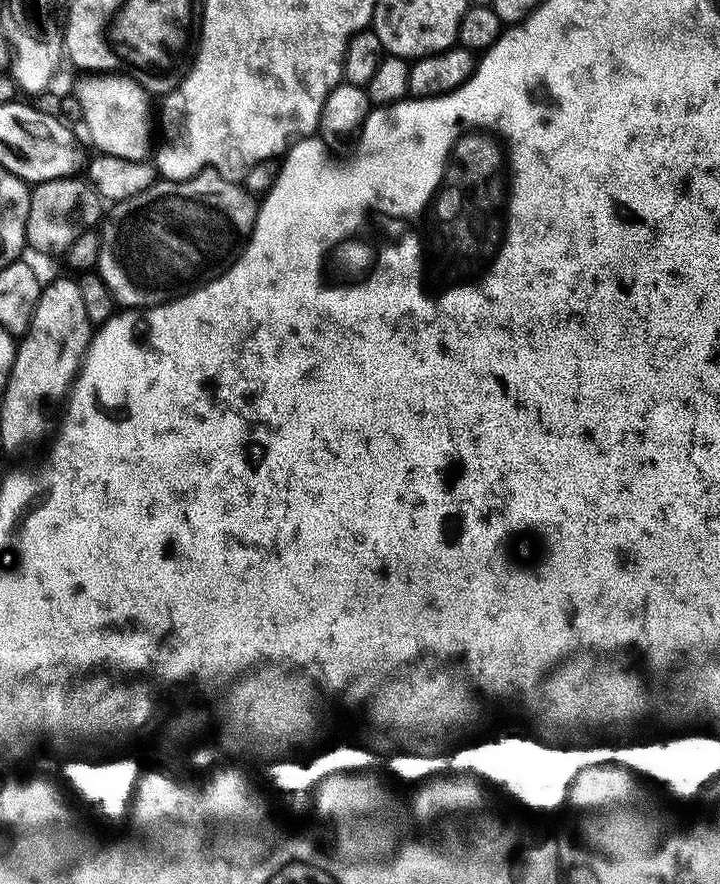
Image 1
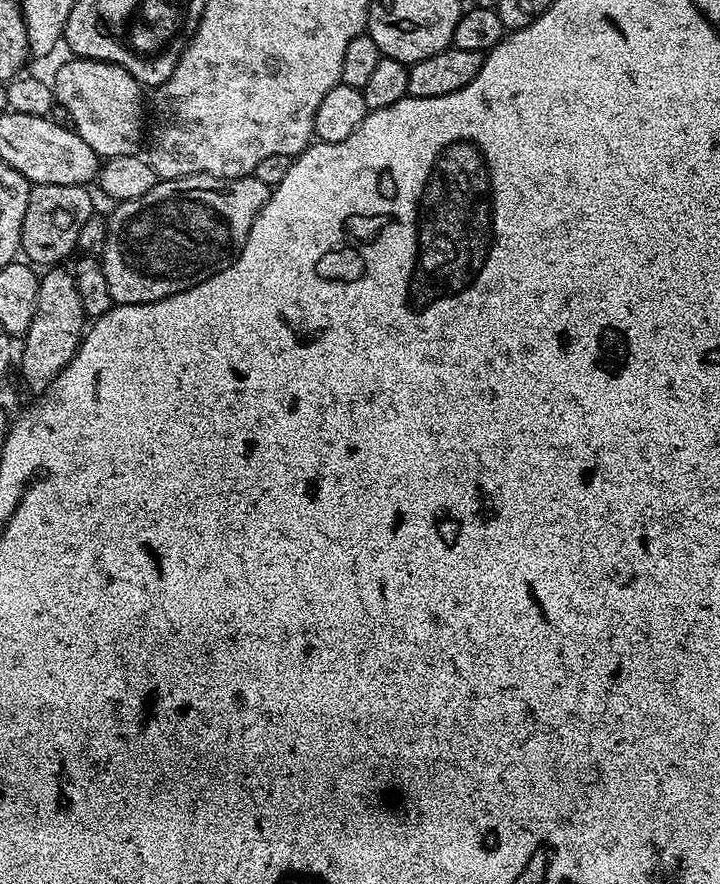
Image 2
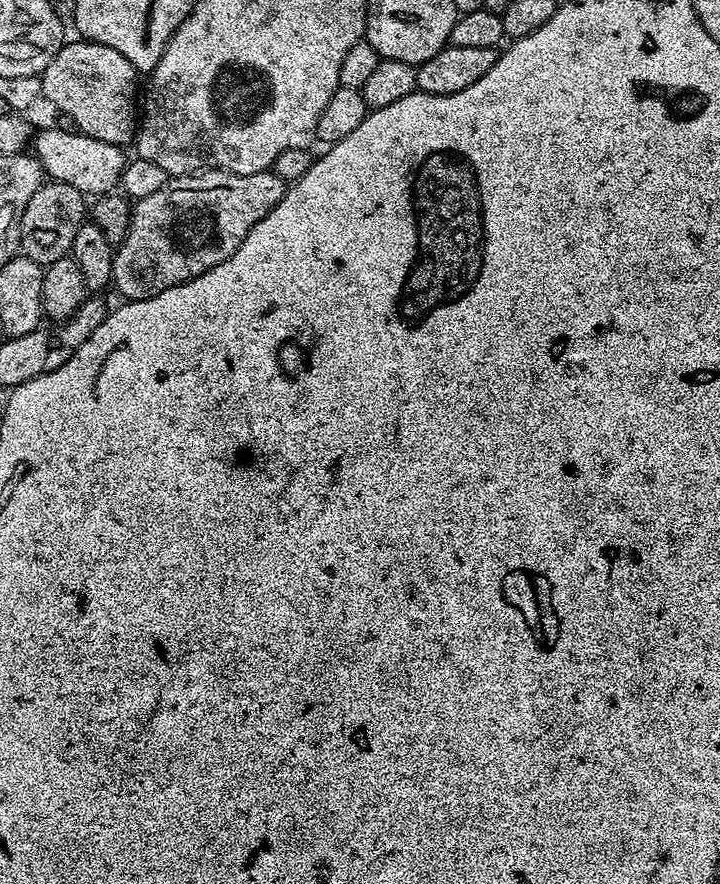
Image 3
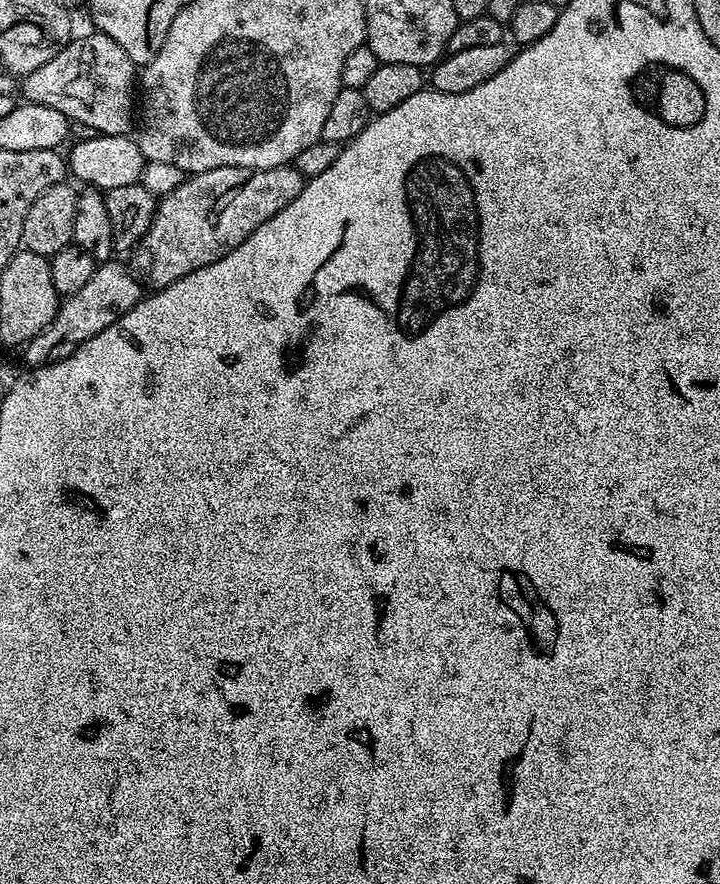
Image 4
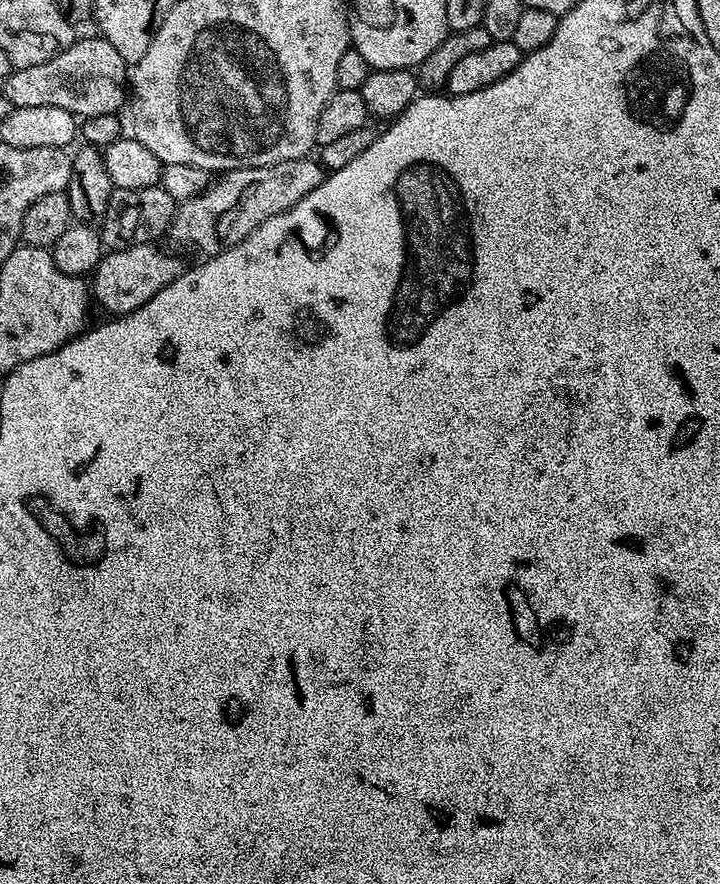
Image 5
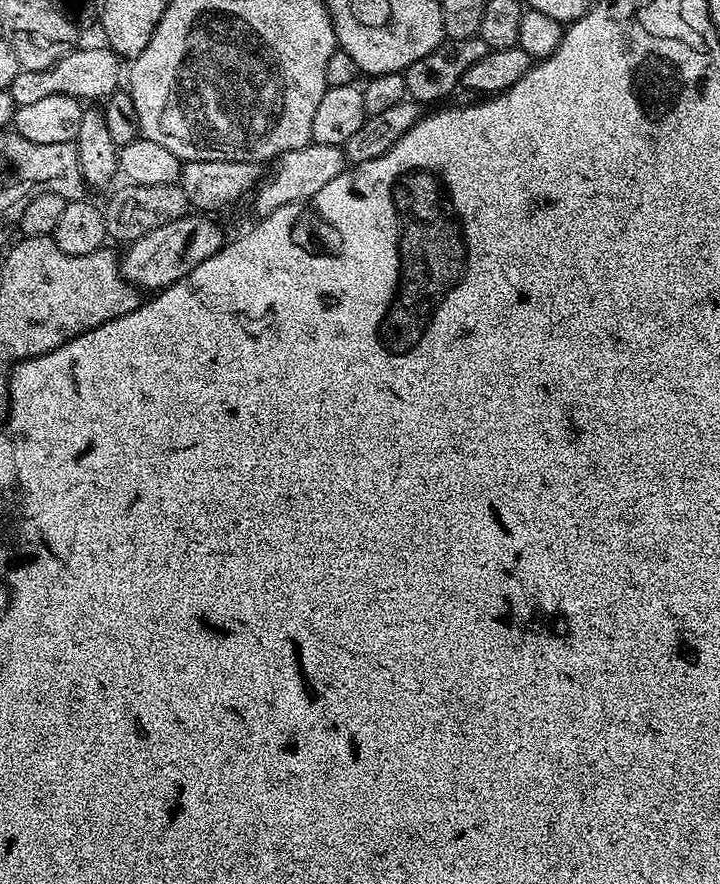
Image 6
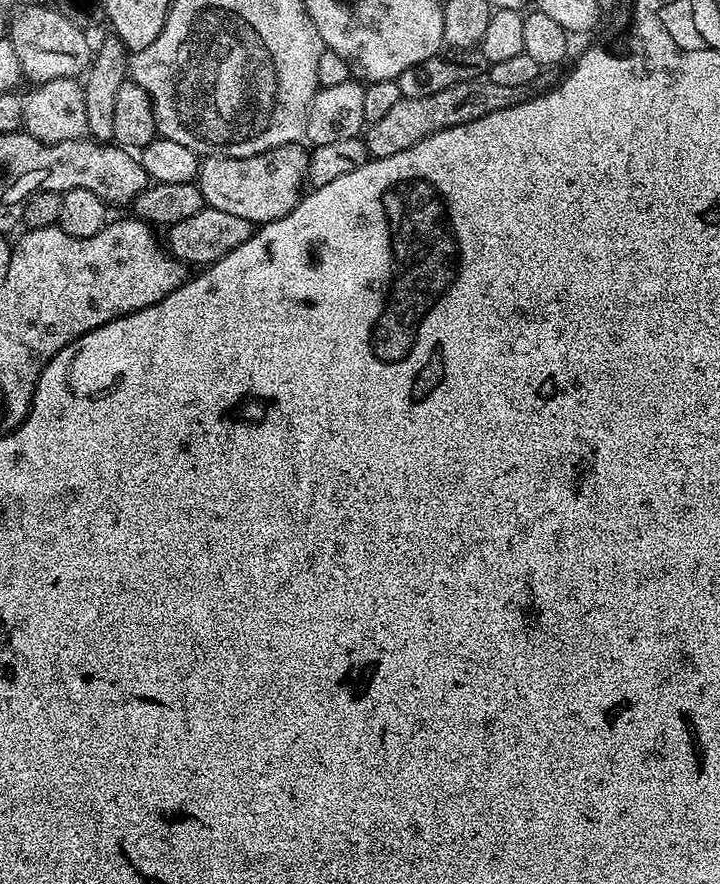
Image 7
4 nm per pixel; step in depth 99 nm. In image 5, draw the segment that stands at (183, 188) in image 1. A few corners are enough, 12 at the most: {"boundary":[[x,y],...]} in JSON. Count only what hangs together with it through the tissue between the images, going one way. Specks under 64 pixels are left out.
{"boundary":[[308,156],[233,168],[177,207],[170,236],[216,256],[322,183]]}

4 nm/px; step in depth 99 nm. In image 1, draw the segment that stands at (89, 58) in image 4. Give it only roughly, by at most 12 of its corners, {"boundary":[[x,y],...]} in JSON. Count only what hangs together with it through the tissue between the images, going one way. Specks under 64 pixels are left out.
{"boundary":[[123,74],[89,77],[78,102],[103,155],[145,160],[150,100]]}

